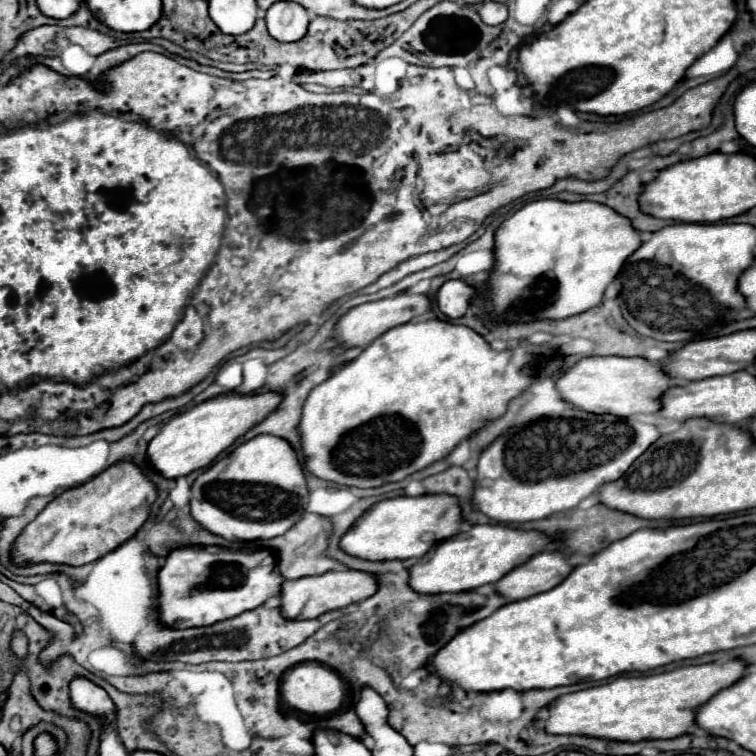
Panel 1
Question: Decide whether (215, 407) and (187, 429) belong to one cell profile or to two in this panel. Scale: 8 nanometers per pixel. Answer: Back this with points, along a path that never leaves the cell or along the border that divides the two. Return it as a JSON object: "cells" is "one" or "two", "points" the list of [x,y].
{"cells":"one","points":[[190,419]]}

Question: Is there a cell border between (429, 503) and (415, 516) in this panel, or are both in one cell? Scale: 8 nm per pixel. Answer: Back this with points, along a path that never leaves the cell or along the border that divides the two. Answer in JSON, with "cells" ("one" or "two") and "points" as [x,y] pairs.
{"cells":"one","points":[[416,511]]}

